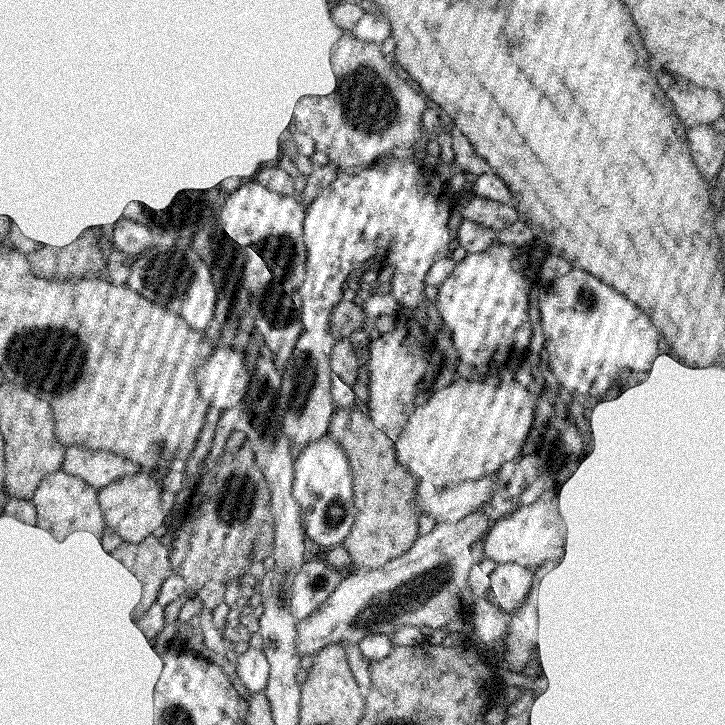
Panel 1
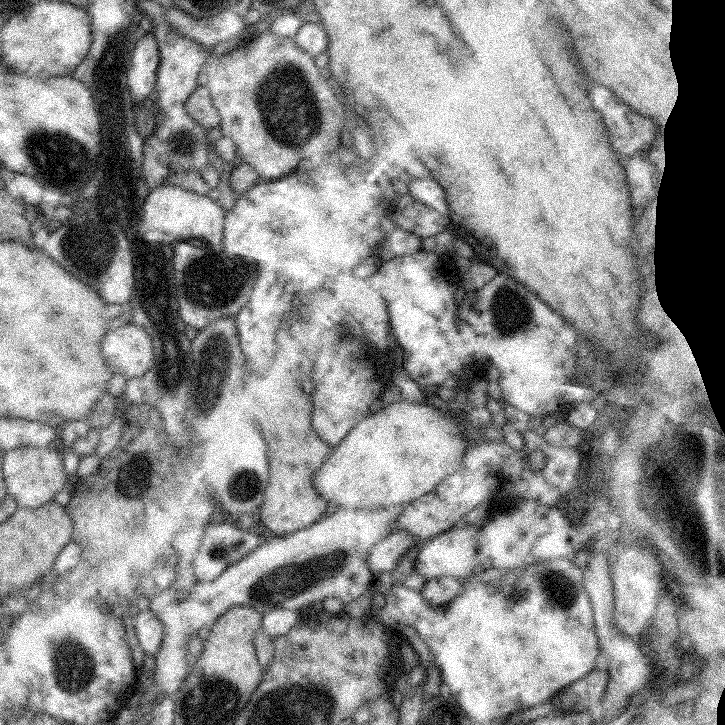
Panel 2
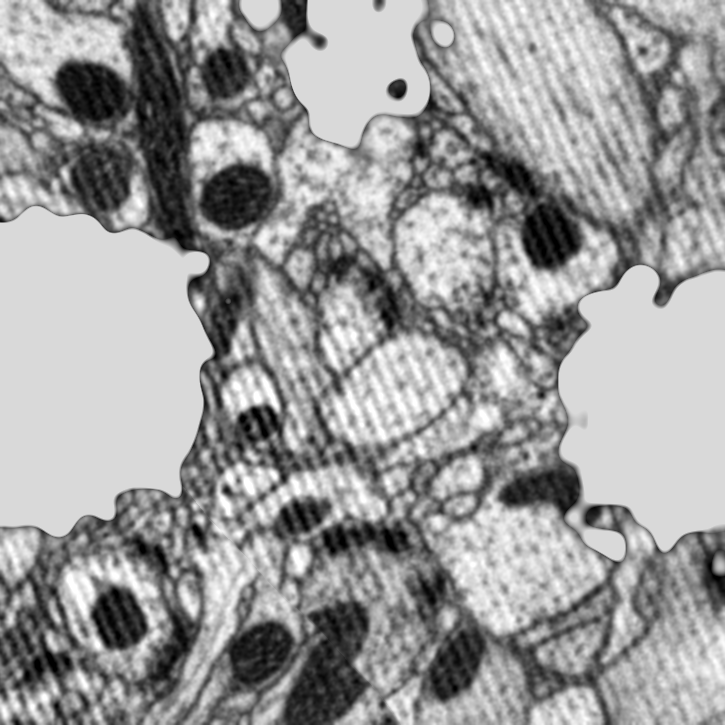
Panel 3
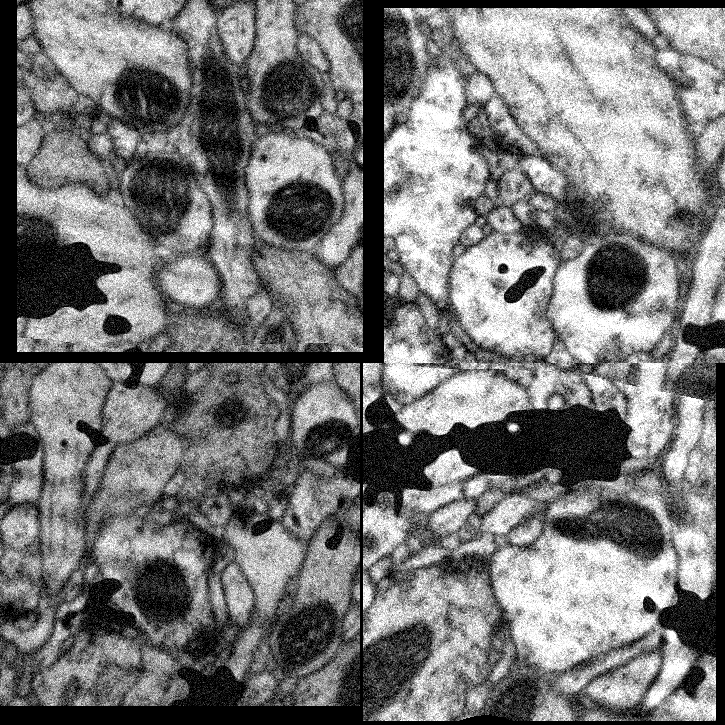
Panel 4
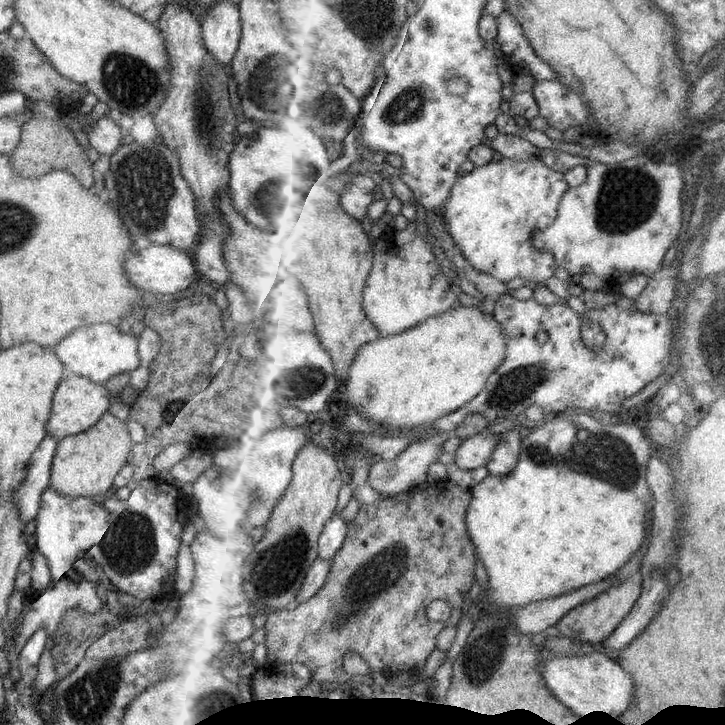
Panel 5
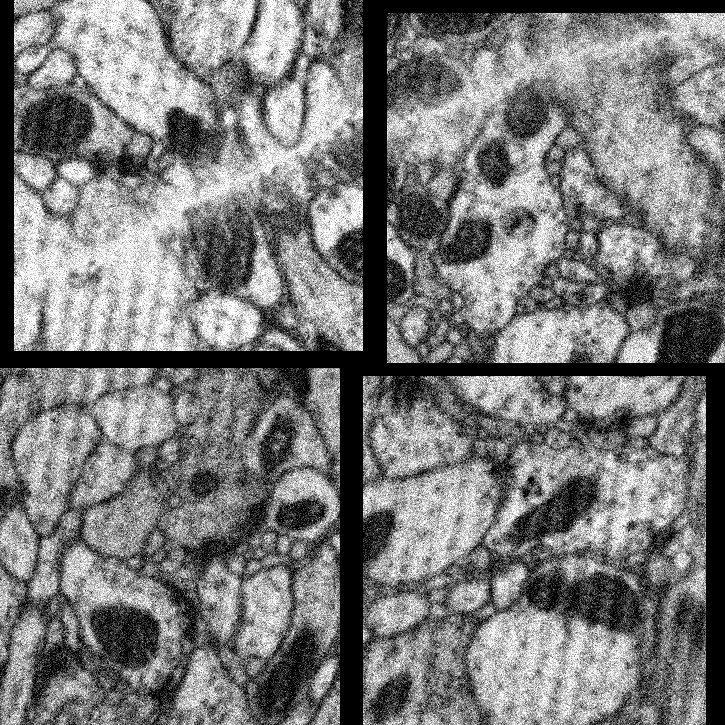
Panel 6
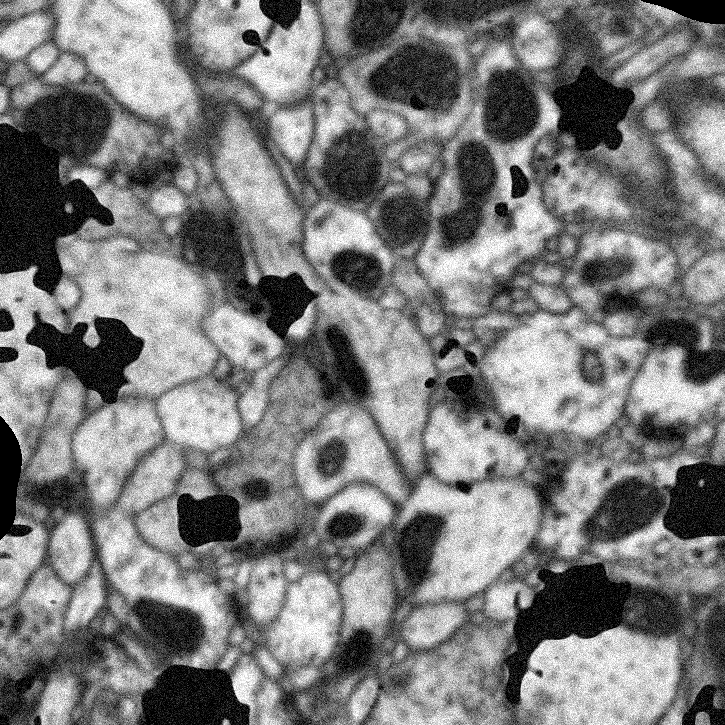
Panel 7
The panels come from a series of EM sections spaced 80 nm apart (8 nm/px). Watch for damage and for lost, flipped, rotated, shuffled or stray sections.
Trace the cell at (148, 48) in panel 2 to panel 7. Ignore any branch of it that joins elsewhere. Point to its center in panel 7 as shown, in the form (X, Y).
(291, 128)

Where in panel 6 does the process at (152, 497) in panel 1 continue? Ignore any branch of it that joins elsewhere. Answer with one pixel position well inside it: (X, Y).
(105, 471)

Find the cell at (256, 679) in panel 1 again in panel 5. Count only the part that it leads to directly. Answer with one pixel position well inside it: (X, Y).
(89, 702)

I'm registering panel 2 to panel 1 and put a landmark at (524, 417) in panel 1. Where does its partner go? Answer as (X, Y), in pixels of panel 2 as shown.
(469, 433)

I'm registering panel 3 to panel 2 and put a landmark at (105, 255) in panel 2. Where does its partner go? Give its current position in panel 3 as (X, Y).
(118, 179)

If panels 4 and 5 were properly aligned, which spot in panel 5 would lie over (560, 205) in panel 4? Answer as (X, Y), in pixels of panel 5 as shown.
(566, 128)

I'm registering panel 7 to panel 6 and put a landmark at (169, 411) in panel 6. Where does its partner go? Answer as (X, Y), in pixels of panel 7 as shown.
(229, 411)

